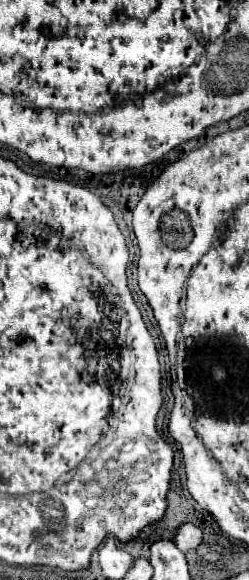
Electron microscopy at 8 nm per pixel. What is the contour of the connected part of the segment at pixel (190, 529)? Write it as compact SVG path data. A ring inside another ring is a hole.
M184 524L180 526L178 534L176 534L176 546L182 550L182 552L188 552L188 550L194 550L198 548L198 544L202 542L202 530L194 524Z

